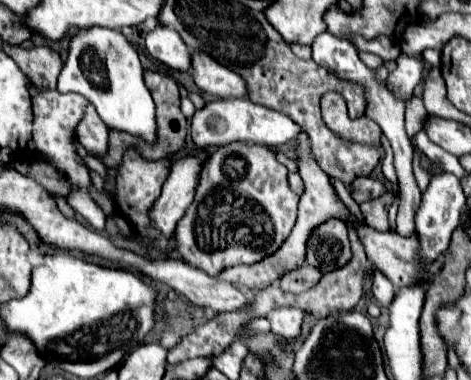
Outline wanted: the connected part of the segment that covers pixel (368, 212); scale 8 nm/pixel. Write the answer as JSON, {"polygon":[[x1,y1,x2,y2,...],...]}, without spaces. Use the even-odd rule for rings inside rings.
{"polygon":[[387,190,381,198,373,198,361,204,361,212,365,216,365,222,379,230,379,232,387,232,390,230,389,220,387,219,387,210,395,200,395,192]]}

